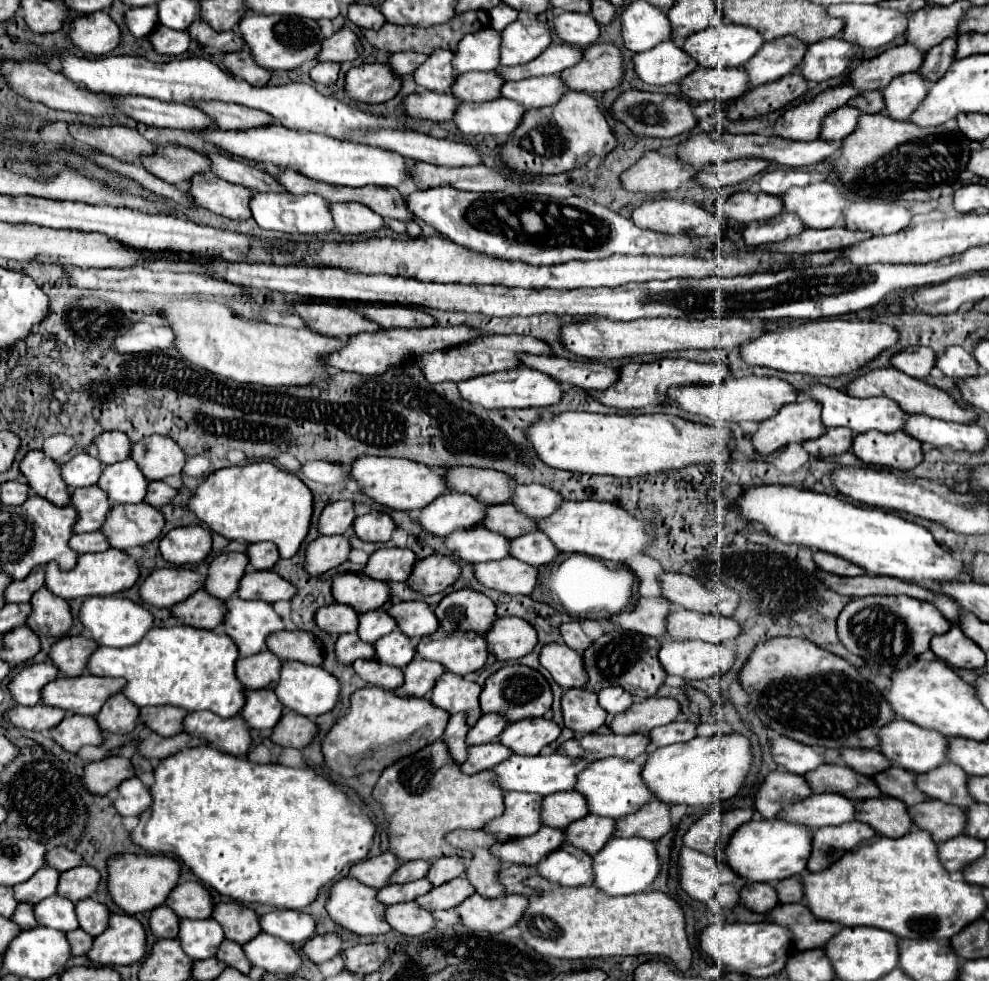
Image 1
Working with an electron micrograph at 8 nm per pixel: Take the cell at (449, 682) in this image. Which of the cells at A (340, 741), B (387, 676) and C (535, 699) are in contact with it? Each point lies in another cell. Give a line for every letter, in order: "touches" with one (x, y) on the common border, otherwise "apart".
A: touches (437, 706)
B: apart
C: touches (478, 701)

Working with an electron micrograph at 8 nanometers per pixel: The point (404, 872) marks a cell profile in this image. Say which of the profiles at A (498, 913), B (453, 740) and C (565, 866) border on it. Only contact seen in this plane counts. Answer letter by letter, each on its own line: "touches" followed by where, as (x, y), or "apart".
A: apart
B: apart
C: apart

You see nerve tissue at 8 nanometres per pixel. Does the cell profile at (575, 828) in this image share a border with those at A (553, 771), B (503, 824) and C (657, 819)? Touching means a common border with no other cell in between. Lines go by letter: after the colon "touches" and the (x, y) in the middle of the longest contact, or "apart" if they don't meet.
A: apart
B: apart
C: touches (614, 828)

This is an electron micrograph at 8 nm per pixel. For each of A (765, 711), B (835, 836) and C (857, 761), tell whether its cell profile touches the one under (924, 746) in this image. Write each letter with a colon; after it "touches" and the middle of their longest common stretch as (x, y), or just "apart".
A: touches (878, 731)
B: apart
C: touches (885, 756)

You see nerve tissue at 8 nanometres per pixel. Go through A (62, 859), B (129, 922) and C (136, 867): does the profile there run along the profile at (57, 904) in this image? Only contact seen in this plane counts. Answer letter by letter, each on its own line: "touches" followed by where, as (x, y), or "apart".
A: apart
B: apart
C: apart

